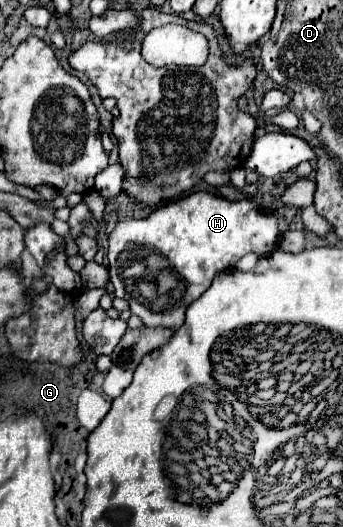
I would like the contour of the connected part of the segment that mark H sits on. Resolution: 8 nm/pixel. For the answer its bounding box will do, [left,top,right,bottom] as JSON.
[108,191,280,329]

